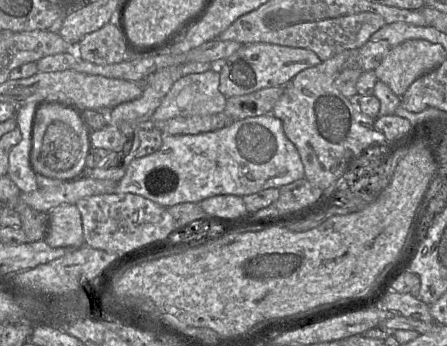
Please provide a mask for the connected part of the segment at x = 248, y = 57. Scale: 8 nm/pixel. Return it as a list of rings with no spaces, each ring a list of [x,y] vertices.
[[[269,43],[245,44],[225,61],[218,64],[219,90],[228,98],[248,94],[262,88],[285,85],[300,71],[321,62],[319,56],[309,49]]]

